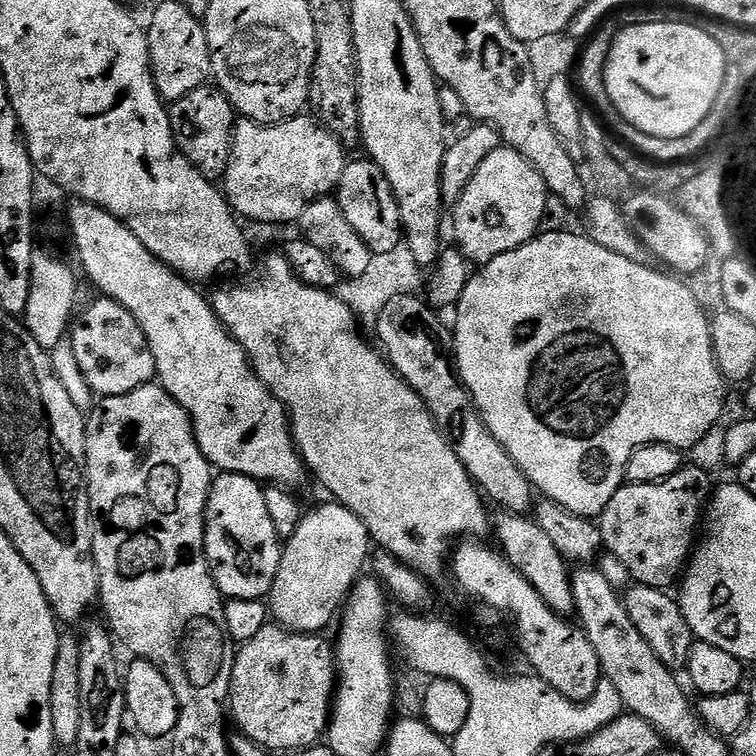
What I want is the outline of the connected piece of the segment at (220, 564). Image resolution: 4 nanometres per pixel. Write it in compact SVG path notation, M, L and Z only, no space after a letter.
M220 472L212 481L212 489L206 502L204 515L204 549L208 555L208 568L216 585L220 587L220 595L228 600L250 598L264 600L272 589L274 574L278 574L282 541L274 530L274 522L266 511L266 498L261 481L237 472Z

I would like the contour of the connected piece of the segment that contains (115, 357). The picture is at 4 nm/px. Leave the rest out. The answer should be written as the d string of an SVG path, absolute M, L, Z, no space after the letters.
M96 299L100 300L94 301L84 313L81 311L70 328L70 343L78 366L82 374L86 374L86 382L90 382L93 393L100 398L121 396L153 383L156 380L154 354L134 314L113 300Z

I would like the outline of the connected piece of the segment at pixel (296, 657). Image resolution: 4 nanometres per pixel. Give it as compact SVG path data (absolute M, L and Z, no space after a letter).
M270 622L262 630L258 630L258 634L254 634L254 638L250 638L250 642L239 645L236 661L232 667L232 691L230 693L230 716L236 719L236 724L241 733L247 736L249 740L255 744L261 744L263 748L268 749L269 753L276 752L296 752L299 753L305 748L311 748L319 745L325 739L328 731L328 718L332 715L332 698L336 694L336 682L338 673L336 671L336 653L333 645L324 641L325 637L320 634L311 632L289 632L287 628L281 628L279 624Z

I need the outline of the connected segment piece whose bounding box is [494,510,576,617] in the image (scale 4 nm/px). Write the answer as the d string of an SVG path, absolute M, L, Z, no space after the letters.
M497 511L494 516L494 536L500 539L499 551L511 562L515 568L524 575L538 590L542 600L560 616L571 617L576 611L574 606L574 590L572 589L572 572L570 564L564 556L558 552L542 526L531 515L519 512Z

